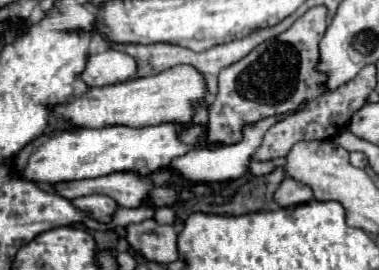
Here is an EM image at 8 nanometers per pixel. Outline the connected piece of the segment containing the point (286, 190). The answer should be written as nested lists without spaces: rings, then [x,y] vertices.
[[[287,176],[277,194],[275,194],[275,202],[279,206],[295,206],[295,204],[305,204],[305,202],[311,202],[313,200],[313,192],[307,184],[301,184],[297,180],[293,180],[291,176]]]

